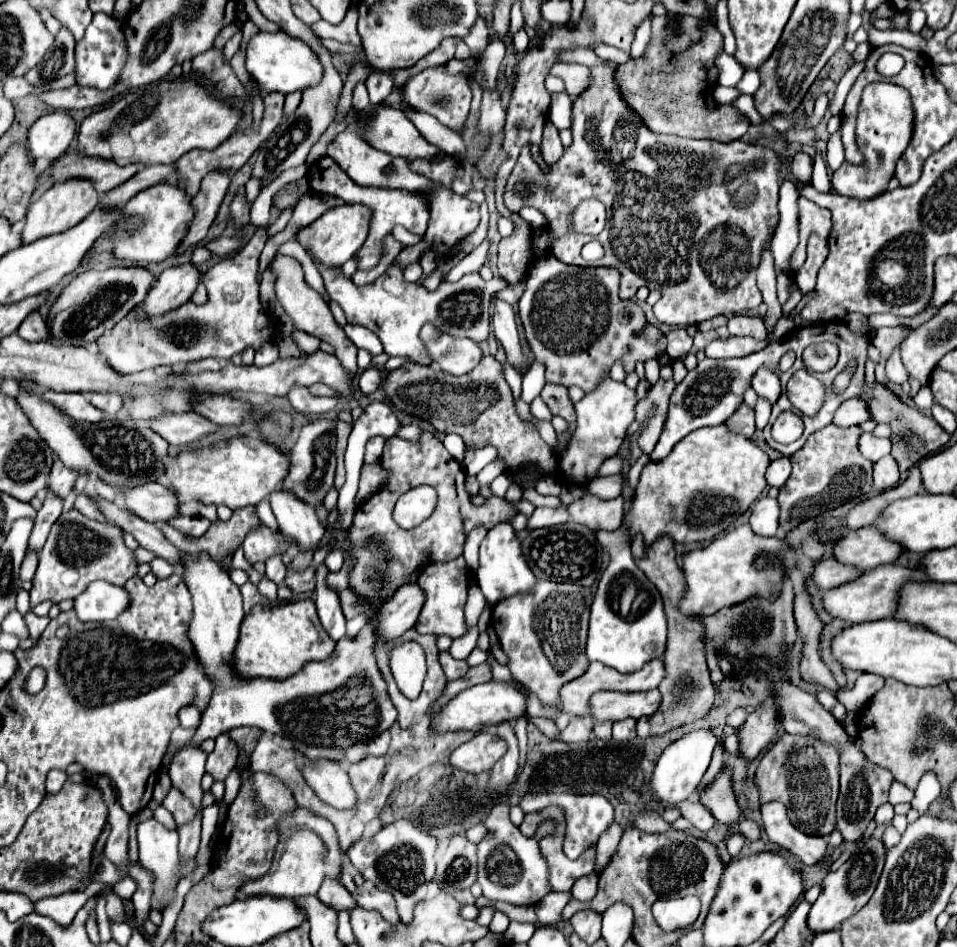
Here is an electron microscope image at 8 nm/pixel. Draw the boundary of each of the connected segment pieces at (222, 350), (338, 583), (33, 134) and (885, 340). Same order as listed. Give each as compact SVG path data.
M258 228L248 244L234 256L218 262L204 274L204 284L210 284L210 298L204 306L186 302L178 310L156 318L138 318L130 312L112 330L102 334L98 342L100 354L120 374L132 374L156 366L174 366L180 362L196 362L202 358L230 360L244 348L260 348L262 342L274 340L276 324L264 314L258 302L258 252L262 252L268 234Z
M344 562L340 572L332 572L332 574L326 576L326 584L328 584L330 590L334 590L334 592L340 590L342 592L344 588L348 588L348 568L350 568L350 564Z
M66 112L40 116L28 128L28 150L34 158L60 158L76 136L76 122Z
M878 328L872 336L874 346L880 350L880 354L884 358L888 358L892 354L892 350L898 346L898 342L902 342L906 338L904 330L898 328Z

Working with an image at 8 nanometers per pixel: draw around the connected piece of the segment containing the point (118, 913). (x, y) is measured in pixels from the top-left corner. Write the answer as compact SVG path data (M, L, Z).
M110 892L106 898L106 912L108 912L108 918L112 922L124 922L124 918L126 918L122 898L118 898L114 892Z

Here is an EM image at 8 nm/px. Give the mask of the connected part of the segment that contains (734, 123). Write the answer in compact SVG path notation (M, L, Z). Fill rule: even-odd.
M654 16L652 18L652 42L644 54L644 58L632 60L628 64L622 64L616 74L616 86L622 94L622 100L630 110L638 112L642 122L656 132L656 134L676 134L682 138L708 138L708 140L738 140L744 136L744 130L748 128L748 120L742 118L742 114L730 106L716 106L712 92L718 80L718 70L714 66L716 54L722 50L722 34L716 30L716 26L704 26L694 16L686 16L678 20L678 30L670 28L668 16Z

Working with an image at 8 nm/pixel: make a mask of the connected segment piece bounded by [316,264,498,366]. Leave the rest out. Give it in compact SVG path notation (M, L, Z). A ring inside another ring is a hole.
M316 264L326 290L334 302L342 306L350 324L360 324L370 328L382 342L384 352L388 356L400 356L408 362L428 366L432 362L426 352L424 342L420 340L420 330L424 324L434 324L438 332L450 334L454 338L470 338L474 342L486 342L490 336L490 322L494 312L494 294L498 292L498 282L482 280L478 272L462 276L458 282L442 282L438 290L428 292L418 284L410 284L404 280L402 270L390 266L386 274L382 274L370 286L356 286L350 278L342 274L340 268L326 268Z

